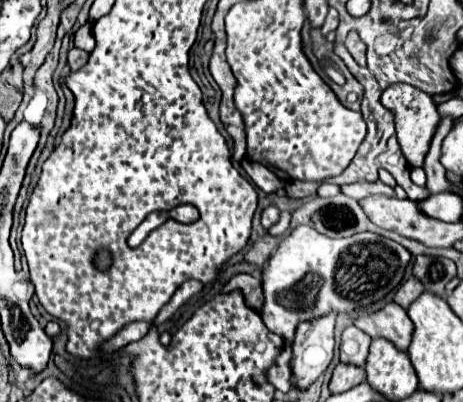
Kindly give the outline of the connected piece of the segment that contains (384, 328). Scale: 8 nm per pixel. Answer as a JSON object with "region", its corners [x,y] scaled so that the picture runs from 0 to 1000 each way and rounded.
{"region":[[[838,754],[821,774],[769,794],[765,808],[773,818],[782,818],[786,828],[795,828],[803,843],[812,843],[812,838],[838,843],[842,853],[851,853],[851,863],[860,873],[881,868],[881,858],[890,848],[890,828],[894,828],[890,799],[881,794],[877,774],[868,774],[864,759],[855,759],[855,754]]]}

